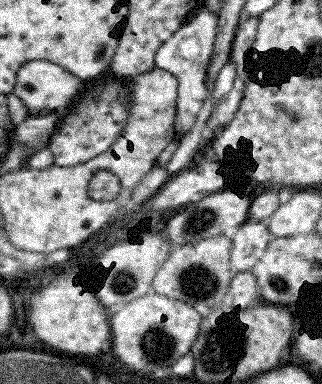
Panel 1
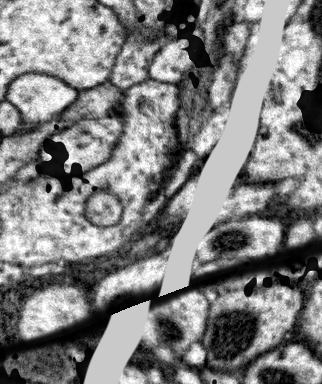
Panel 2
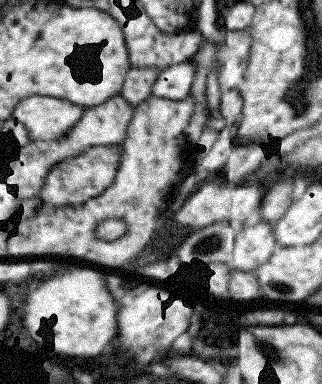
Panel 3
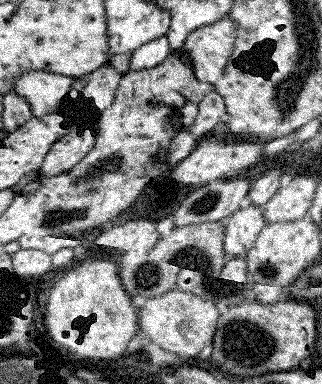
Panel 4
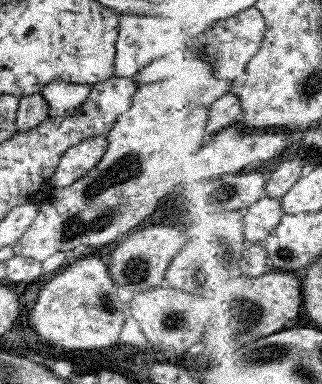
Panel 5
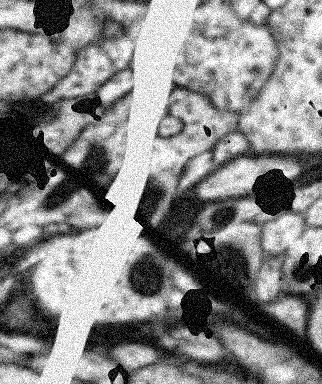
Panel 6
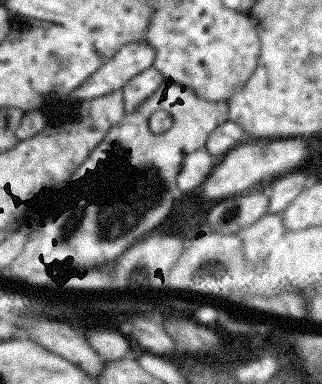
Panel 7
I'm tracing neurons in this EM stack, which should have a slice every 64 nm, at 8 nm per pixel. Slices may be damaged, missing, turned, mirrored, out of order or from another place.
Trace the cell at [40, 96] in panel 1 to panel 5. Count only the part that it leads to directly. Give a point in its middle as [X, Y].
[65, 99]

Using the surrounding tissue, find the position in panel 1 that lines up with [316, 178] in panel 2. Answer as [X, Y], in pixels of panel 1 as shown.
[292, 153]

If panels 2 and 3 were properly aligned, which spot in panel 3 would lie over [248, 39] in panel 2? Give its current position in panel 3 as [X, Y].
[253, 25]

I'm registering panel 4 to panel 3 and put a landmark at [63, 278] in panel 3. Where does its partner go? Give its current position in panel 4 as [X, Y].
[78, 274]

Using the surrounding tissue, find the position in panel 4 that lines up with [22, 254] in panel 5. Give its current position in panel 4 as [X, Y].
[30, 246]

